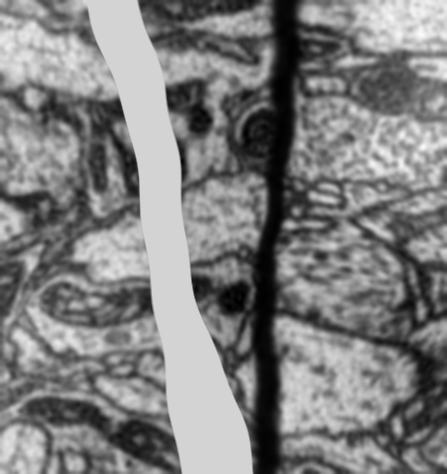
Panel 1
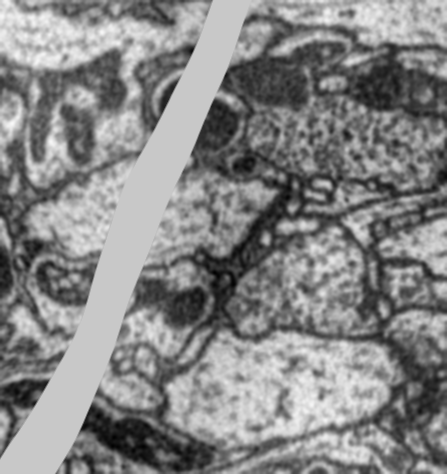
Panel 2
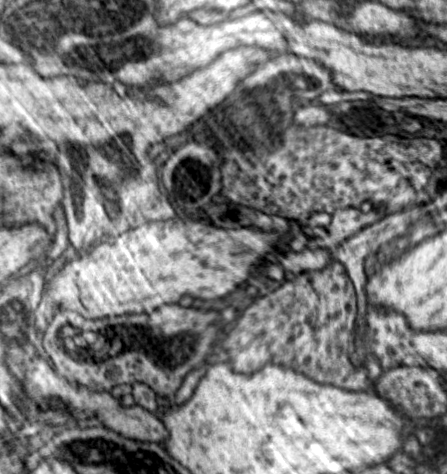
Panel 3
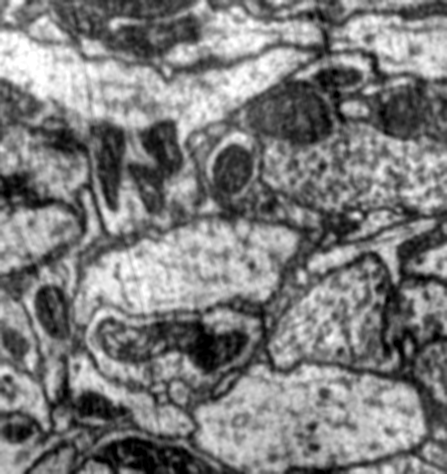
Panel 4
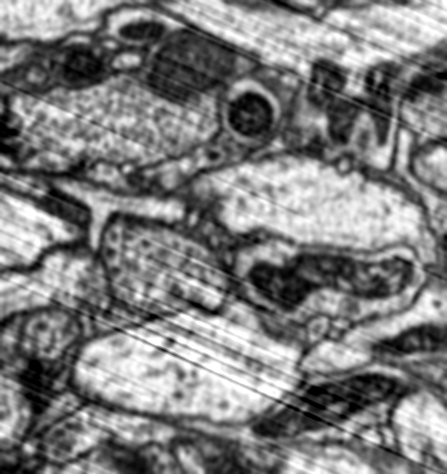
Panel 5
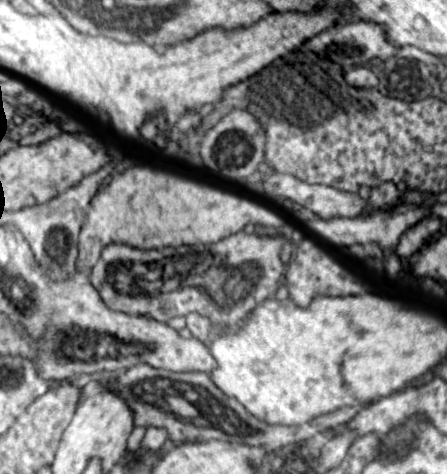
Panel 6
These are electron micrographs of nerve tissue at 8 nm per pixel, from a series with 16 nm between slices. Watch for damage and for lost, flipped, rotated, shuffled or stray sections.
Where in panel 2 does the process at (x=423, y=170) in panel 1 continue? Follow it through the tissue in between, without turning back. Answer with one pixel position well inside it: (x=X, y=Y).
(x=311, y=135)

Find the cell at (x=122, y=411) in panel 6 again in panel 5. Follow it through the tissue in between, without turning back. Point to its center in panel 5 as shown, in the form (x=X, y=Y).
(x=421, y=423)

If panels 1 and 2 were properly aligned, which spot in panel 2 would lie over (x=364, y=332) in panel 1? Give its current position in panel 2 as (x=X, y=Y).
(x=344, y=333)

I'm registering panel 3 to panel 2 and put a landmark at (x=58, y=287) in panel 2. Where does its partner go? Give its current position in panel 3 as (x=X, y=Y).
(x=74, y=345)

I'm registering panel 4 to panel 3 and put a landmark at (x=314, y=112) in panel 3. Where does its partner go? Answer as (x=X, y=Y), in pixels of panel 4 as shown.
(x=354, y=106)

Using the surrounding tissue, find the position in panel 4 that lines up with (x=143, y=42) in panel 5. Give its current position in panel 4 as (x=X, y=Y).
(x=338, y=88)

